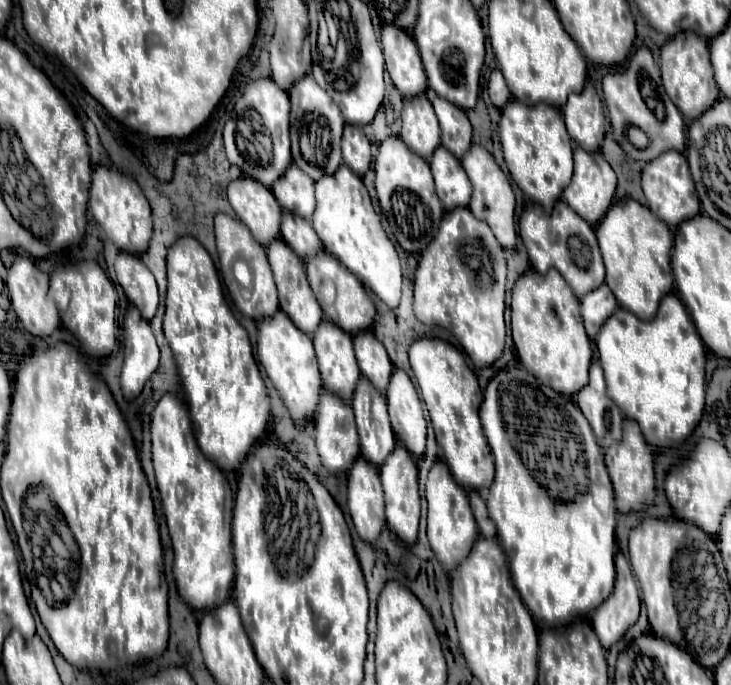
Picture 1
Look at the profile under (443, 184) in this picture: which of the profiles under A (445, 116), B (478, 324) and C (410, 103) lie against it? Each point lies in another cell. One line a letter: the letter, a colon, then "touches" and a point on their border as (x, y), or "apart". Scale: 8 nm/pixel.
A: touches (450, 152)
B: touches (457, 207)
C: touches (433, 152)

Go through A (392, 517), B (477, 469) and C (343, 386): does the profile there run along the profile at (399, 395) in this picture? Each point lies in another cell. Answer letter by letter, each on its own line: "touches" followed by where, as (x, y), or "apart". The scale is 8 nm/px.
A: touches (407, 450)
B: touches (421, 399)
C: apart

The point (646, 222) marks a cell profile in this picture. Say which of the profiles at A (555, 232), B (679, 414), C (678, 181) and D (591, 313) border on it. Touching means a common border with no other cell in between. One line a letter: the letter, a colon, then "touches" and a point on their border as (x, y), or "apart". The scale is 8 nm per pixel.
A: touches (601, 254)
B: touches (650, 318)
C: touches (658, 218)
D: touches (613, 294)

